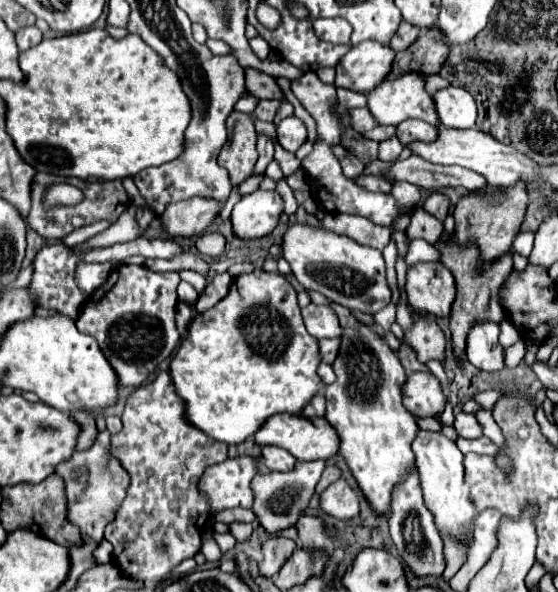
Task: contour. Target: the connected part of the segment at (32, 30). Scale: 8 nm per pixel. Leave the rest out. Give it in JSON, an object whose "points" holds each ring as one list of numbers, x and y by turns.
{"points":[[24,27,22,31,16,31,16,43,18,43,18,49,20,51,26,51,34,45,38,45,42,41,42,33,38,27]]}

